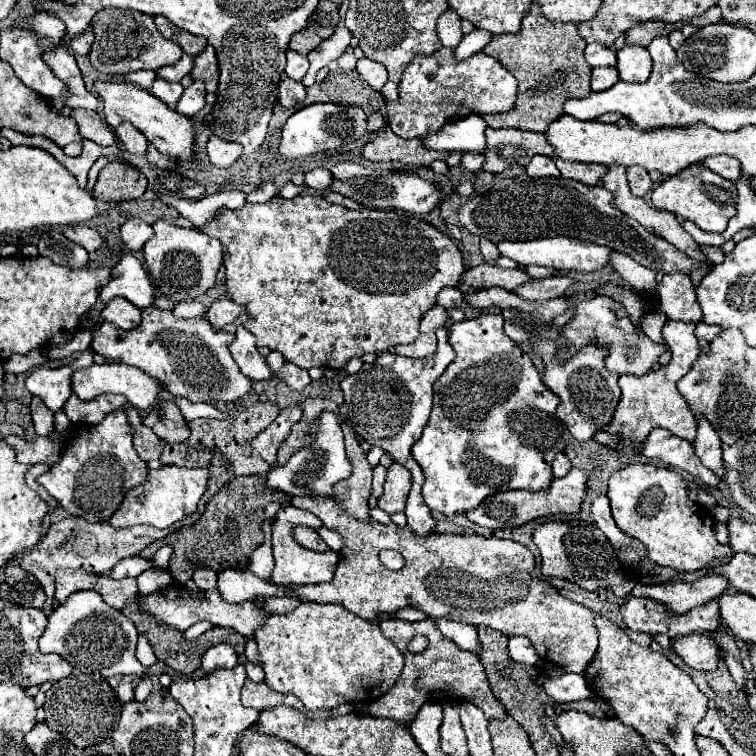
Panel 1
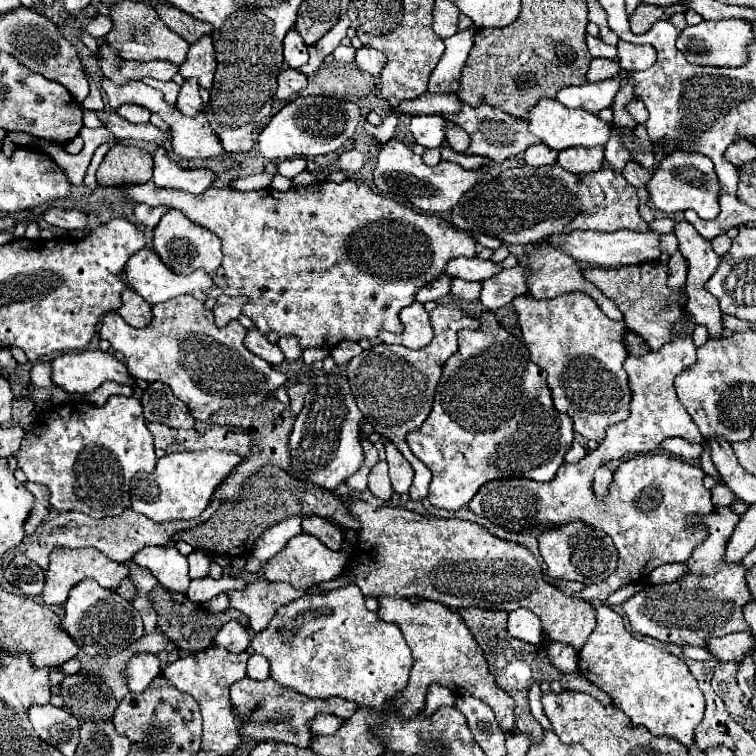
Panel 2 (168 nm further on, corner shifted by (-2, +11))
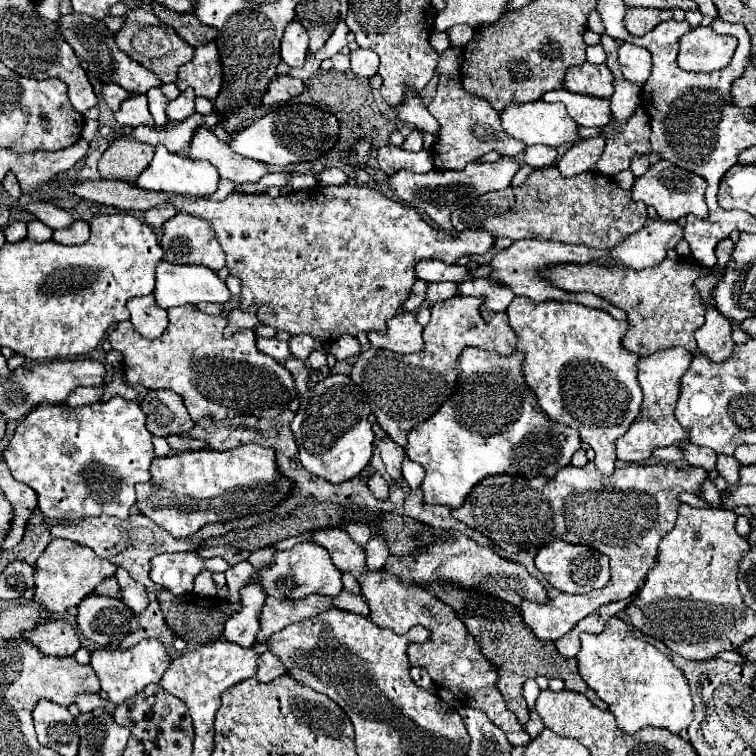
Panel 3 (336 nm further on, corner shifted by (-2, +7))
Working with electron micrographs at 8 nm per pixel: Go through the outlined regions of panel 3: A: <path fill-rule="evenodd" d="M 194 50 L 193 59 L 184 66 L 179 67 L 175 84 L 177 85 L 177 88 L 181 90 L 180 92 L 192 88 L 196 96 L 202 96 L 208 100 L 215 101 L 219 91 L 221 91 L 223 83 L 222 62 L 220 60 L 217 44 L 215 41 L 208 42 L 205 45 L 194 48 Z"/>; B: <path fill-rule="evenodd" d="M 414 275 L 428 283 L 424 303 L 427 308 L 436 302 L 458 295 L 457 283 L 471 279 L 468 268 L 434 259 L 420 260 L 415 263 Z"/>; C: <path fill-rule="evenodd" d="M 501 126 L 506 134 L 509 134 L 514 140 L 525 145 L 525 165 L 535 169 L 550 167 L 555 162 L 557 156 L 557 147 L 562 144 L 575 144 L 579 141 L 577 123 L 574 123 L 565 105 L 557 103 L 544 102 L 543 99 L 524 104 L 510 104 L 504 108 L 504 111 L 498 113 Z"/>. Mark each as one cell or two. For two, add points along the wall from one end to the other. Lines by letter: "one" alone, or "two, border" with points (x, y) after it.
A: one
B: two, border (428, 283), (444, 280), (456, 283)
C: two, border (526, 147), (533, 144), (544, 144), (555, 149)

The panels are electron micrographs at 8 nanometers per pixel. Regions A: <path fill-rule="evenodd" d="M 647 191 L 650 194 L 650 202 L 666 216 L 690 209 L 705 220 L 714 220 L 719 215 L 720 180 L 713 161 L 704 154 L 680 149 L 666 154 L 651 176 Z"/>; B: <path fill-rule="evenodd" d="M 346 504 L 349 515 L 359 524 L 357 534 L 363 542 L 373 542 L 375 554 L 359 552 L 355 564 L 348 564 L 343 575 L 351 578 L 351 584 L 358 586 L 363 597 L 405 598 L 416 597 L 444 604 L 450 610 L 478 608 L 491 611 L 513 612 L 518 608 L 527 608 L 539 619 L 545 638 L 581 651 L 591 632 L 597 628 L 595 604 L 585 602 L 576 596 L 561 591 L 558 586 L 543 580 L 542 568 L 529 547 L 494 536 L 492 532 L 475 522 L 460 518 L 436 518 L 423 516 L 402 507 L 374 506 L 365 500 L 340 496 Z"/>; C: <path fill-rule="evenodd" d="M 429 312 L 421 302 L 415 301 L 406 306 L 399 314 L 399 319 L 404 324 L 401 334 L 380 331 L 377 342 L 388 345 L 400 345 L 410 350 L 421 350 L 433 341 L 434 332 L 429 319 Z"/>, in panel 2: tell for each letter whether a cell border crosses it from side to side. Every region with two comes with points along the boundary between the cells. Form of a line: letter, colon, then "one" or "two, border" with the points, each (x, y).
A: one
B: one
C: one

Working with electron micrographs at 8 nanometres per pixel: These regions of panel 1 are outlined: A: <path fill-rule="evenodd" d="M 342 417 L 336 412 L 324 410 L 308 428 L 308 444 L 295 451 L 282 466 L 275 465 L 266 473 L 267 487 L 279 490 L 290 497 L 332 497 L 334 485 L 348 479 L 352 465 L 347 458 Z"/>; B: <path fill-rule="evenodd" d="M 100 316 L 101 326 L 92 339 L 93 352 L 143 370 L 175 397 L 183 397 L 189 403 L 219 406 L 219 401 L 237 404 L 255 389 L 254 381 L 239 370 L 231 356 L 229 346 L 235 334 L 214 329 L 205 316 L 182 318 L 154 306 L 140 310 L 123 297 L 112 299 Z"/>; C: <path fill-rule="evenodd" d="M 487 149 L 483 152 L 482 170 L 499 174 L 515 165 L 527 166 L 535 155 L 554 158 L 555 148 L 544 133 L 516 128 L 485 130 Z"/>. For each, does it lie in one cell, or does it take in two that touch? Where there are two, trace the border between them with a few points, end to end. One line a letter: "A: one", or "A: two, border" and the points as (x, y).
A: one
B: two, border (142, 310), (140, 322), (135, 327), (127, 330), (116, 326), (108, 320), (102, 320)
C: one

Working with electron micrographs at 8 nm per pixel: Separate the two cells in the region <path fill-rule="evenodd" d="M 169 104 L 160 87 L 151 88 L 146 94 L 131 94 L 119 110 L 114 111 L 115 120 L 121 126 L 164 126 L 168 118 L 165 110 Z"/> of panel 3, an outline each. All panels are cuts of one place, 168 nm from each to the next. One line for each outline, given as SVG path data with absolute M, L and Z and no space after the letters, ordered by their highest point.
M160 87L151 88L146 92L146 95L148 99L148 108L155 125L164 126L168 121L168 118L165 115L167 104L169 104L168 98L163 95Z
M131 94L131 97L127 98L127 100L121 104L119 110L114 111L114 117L121 126L136 128L142 125L155 125L148 108L146 94Z

